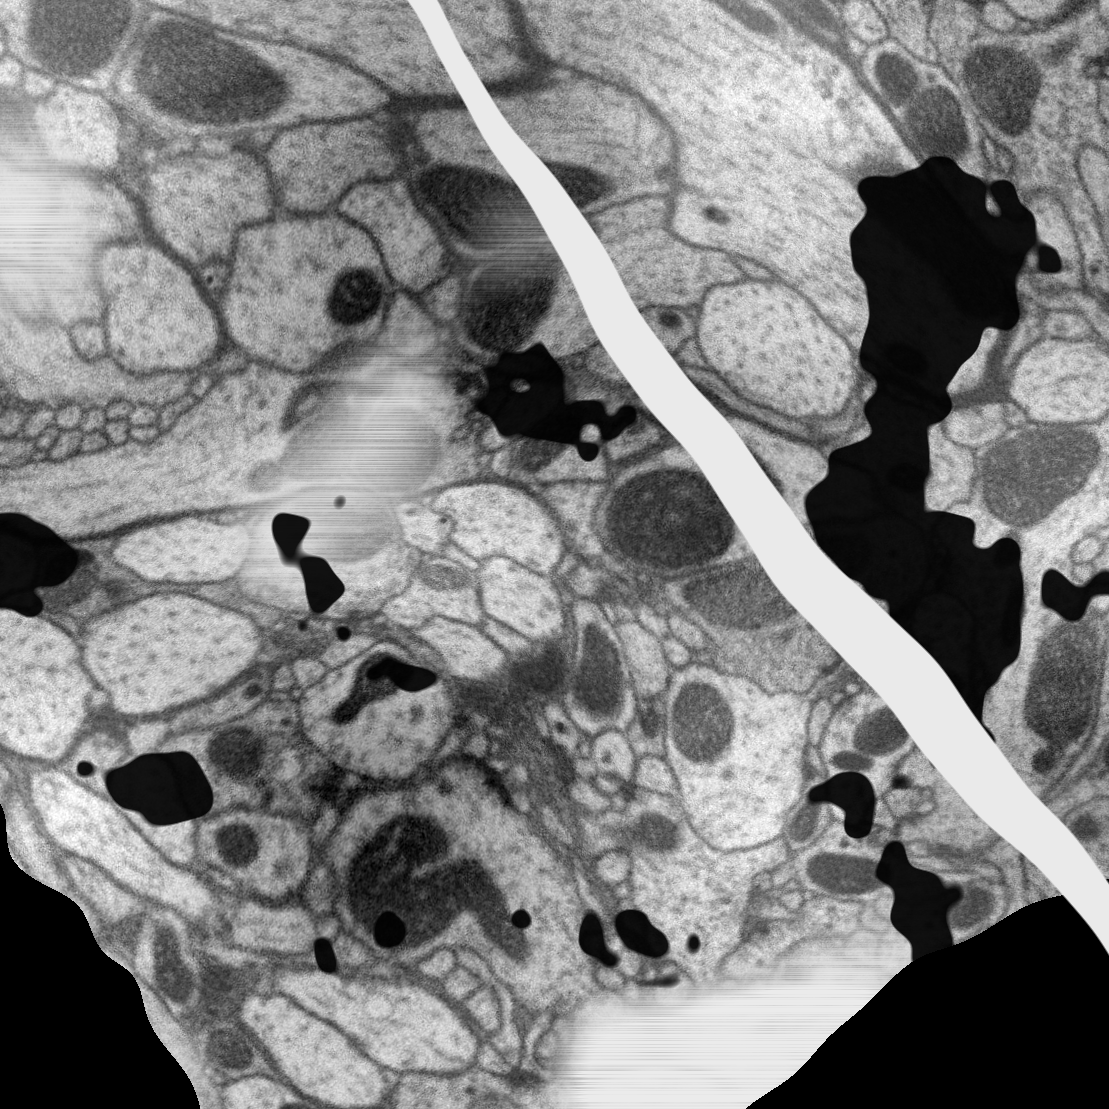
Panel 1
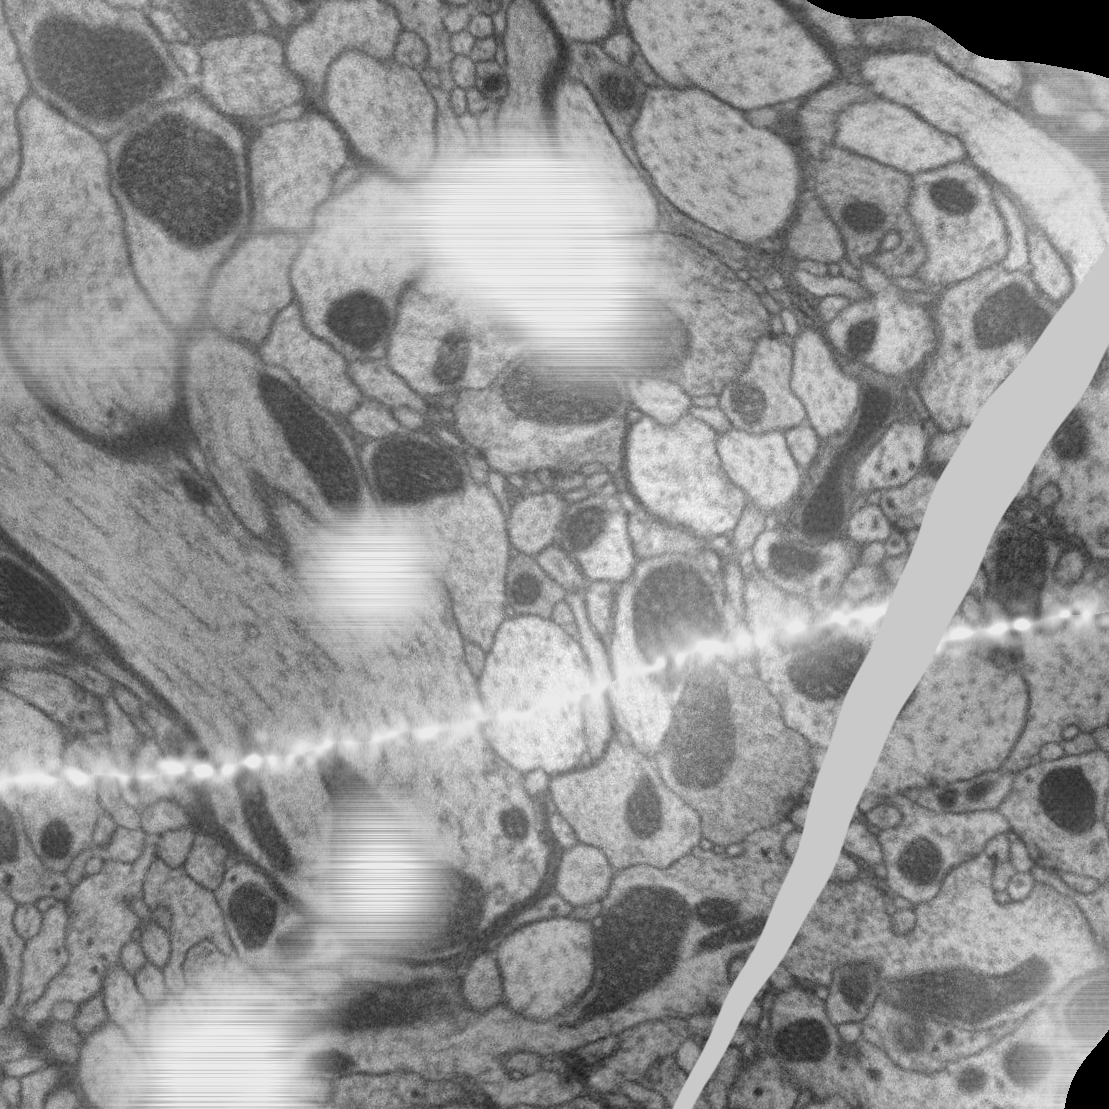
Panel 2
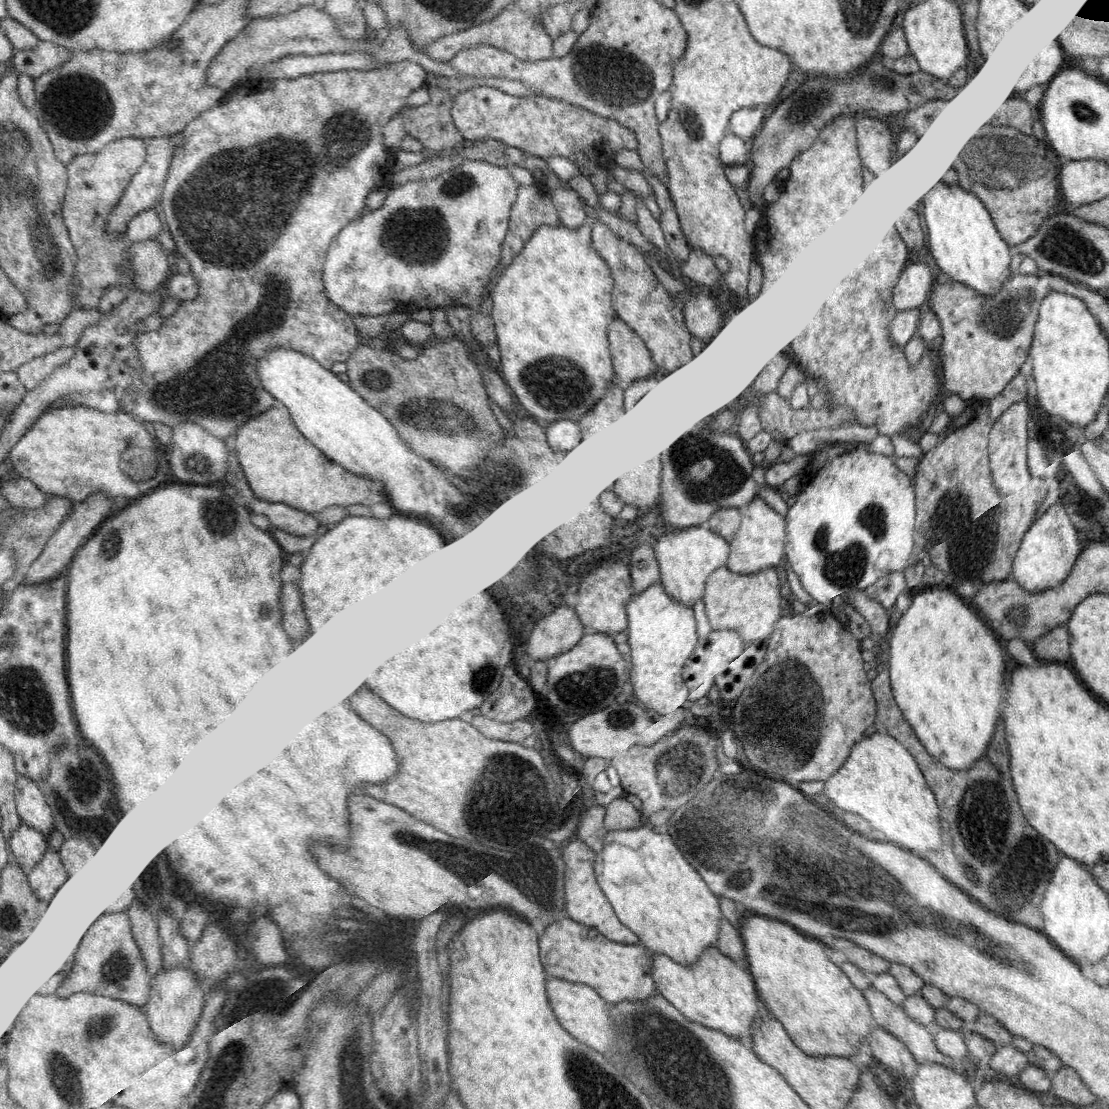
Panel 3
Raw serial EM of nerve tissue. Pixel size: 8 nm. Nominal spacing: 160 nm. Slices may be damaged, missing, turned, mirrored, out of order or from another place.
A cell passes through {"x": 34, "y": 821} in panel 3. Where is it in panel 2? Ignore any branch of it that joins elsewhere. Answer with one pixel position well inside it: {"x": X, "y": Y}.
{"x": 205, "y": 861}

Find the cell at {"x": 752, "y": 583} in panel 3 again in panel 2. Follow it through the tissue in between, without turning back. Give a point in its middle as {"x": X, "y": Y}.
{"x": 760, "y": 399}

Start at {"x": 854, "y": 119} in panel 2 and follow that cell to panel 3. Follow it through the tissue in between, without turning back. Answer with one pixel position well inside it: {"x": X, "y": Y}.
{"x": 1043, "y": 557}

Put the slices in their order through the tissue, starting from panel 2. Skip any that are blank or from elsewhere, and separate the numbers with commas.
2, 1, 3

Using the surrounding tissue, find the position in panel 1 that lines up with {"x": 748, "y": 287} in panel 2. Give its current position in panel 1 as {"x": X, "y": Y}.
{"x": 296, "y": 610}

